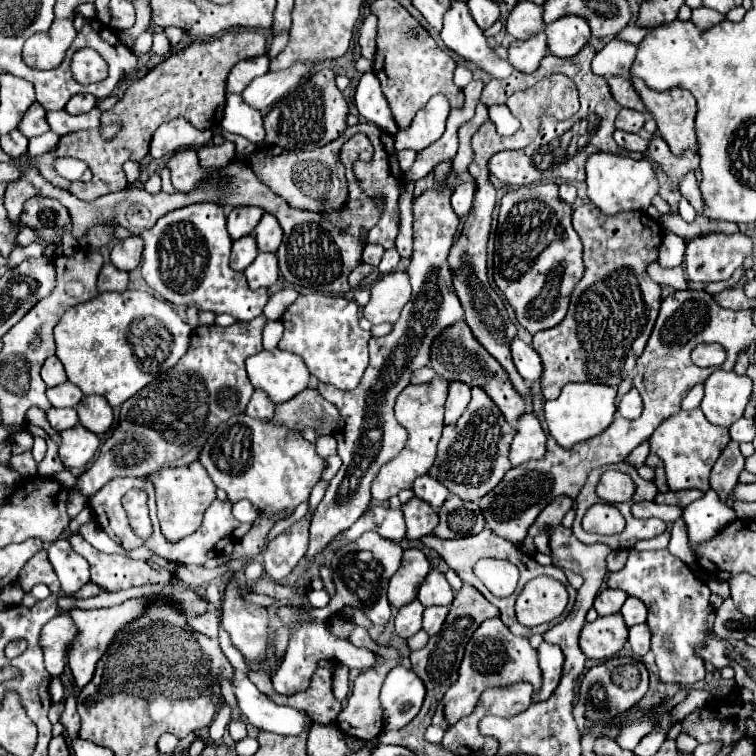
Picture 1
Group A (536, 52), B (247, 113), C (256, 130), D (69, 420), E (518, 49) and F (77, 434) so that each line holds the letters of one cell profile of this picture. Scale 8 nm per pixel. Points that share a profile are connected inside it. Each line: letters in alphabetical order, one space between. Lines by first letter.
A E
B C
D
F

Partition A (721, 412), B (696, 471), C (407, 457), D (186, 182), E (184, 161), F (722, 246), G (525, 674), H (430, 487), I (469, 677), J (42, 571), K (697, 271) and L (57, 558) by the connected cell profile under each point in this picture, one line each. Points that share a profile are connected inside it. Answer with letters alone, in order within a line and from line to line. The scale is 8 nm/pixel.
A
B
C
D E
F K
G I
H
J
L

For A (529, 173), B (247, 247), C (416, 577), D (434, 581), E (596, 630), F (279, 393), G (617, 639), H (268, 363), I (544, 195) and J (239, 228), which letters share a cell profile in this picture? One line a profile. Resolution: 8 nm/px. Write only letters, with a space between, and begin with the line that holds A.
A
B
C
D
E G
F H
I
J

